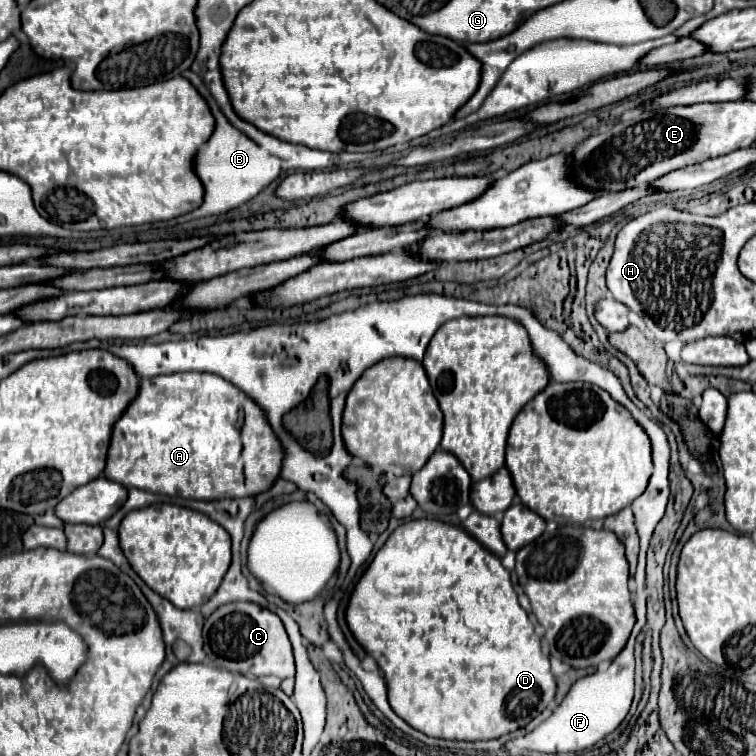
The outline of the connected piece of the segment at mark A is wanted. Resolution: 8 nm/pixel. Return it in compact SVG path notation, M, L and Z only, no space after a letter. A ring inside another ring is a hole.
M180 372L146 378L140 382L138 398L128 406L120 422L114 424L104 476L124 484L126 488L140 488L166 496L194 500L254 498L270 490L280 478L282 462L284 448L264 410L250 396L216 374Z

